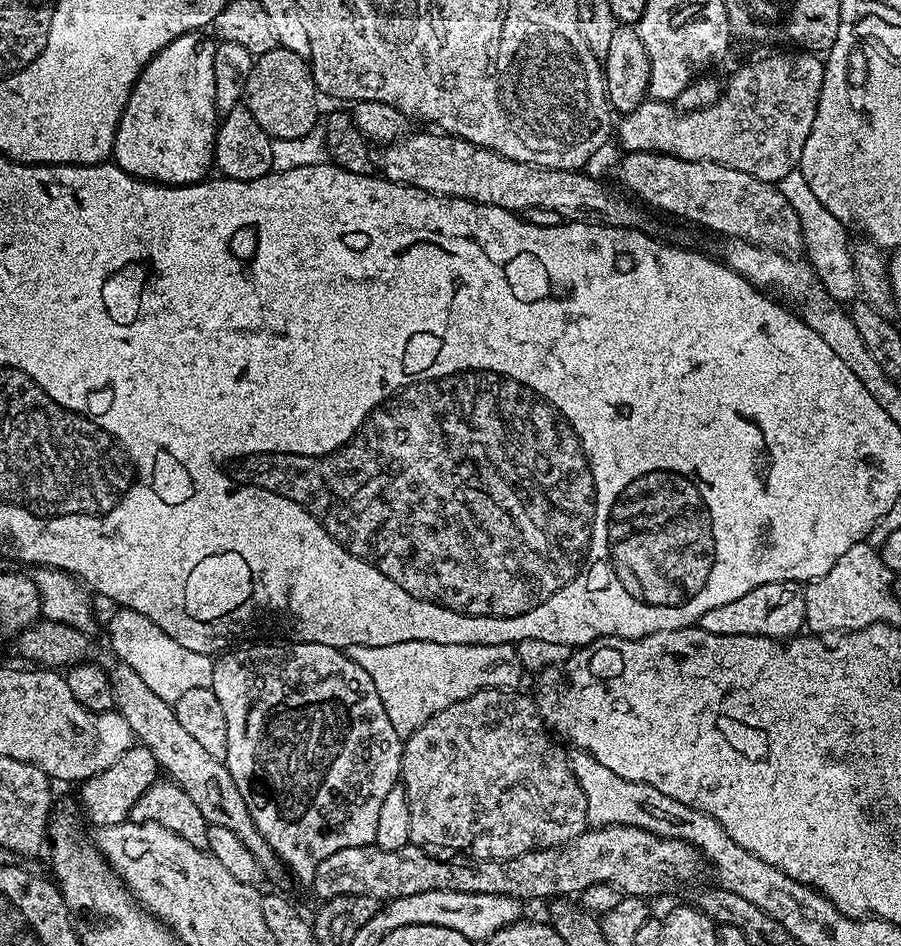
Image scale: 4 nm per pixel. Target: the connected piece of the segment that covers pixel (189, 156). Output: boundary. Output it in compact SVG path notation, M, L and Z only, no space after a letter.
M188 32L186 35L180 36L174 42L170 42L170 46L166 46L161 50L142 70L142 74L136 80L130 98L126 102L122 118L116 127L111 159L117 168L129 172L132 176L137 176L140 180L150 180L153 184L170 184L173 186L177 184L199 184L213 171L216 154L216 130L218 127L218 113L214 102L214 50L217 41L211 35L208 35L209 37L204 35L208 34Z

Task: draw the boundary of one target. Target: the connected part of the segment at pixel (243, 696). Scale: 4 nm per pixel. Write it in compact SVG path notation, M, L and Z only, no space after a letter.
M283 642L284 644L252 644L249 648L236 648L233 652L225 651L215 657L212 665L212 689L218 694L218 702L222 702L222 710L226 713L226 758L225 766L230 770L230 778L234 778L234 786L238 786L238 794L242 794L242 802L250 810L255 825L283 861L287 871L295 878L311 885L319 862L330 858L330 854L338 854L338 850L350 850L354 846L375 844L378 830L378 814L382 810L382 802L392 788L397 787L401 779L400 767L404 753L404 740L394 730L390 718L386 718L386 706L382 706L382 698L378 698L378 690L374 690L374 678L348 657L347 651L334 646L321 644L302 644L299 642Z

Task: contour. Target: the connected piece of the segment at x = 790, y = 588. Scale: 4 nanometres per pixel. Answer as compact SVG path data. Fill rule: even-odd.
M795 580L770 582L750 590L750 594L742 594L742 598L734 598L734 602L726 602L726 606L714 606L714 610L706 610L698 626L710 634L765 636L784 642L805 627L806 605L803 598L804 589Z

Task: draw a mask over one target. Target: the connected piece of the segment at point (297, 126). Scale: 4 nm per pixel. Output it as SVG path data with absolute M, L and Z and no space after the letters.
M278 46L253 59L250 78L246 78L243 103L250 114L254 114L254 122L258 122L268 136L273 140L289 140L317 131L316 115L320 108L316 105L316 96L318 89L312 77L311 63L305 57Z

